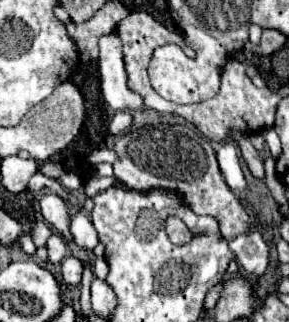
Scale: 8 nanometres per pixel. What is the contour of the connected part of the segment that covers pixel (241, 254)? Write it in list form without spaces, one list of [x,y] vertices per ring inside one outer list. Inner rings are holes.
[[[259,232],[237,236],[233,242],[229,242],[229,248],[235,252],[235,260],[247,274],[263,276],[269,264],[269,246],[259,236]]]

